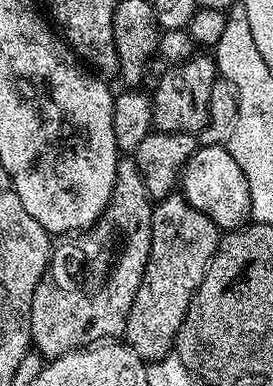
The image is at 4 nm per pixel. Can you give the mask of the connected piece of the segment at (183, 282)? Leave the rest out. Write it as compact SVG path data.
M183 194L167 195L153 206L150 253L146 261L144 276L134 293L134 301L130 305L130 313L123 333L127 346L131 347L139 359L161 360L173 350L178 329L182 325L190 301L206 273L208 262L216 255L216 246L220 244L221 234L221 228L217 227L214 221L210 221L210 217L206 217L206 213L198 213L198 209L194 209L194 205L190 205L184 199Z

